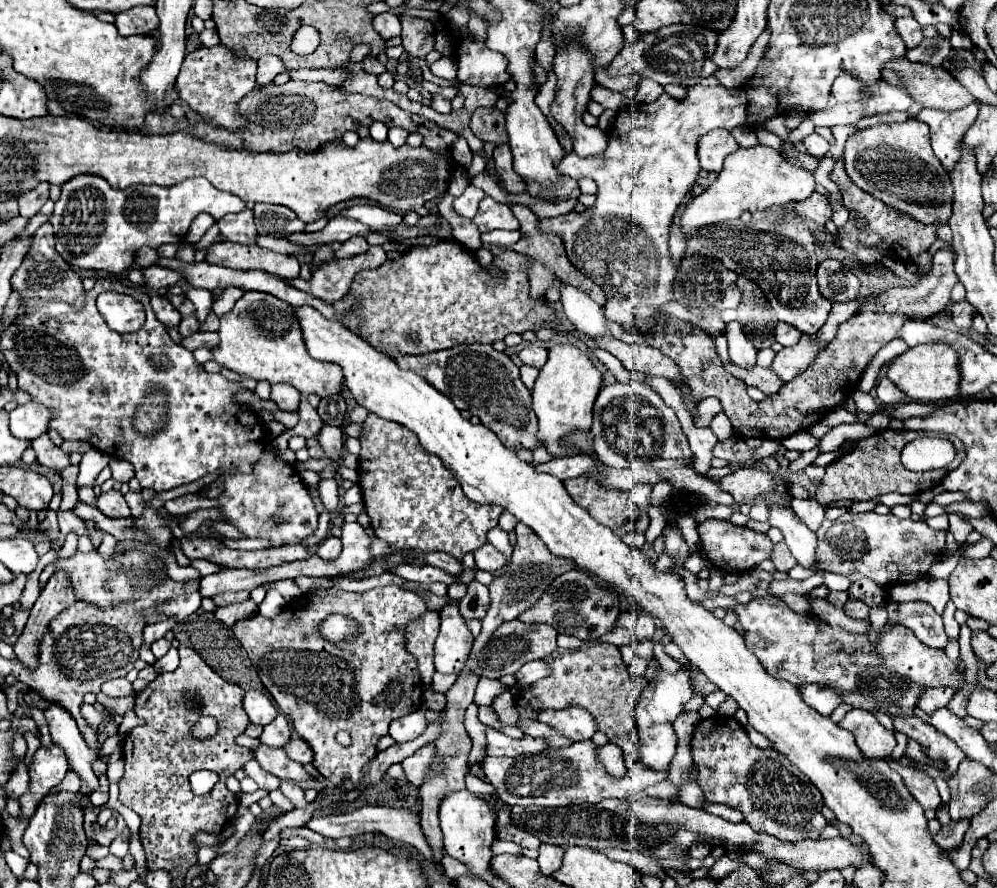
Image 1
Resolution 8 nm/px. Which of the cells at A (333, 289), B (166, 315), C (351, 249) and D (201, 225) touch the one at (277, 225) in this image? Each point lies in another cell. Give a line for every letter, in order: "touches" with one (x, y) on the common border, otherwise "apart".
A: apart
B: apart
C: apart
D: apart

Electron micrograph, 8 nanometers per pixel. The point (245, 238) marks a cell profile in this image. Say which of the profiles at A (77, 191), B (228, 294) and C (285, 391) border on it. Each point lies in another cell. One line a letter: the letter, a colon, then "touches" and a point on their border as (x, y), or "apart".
A: touches (230, 212)
B: apart
C: apart

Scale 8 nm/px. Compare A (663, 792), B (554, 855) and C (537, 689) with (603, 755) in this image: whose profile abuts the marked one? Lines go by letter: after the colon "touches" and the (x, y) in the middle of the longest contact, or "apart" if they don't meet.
A: apart
B: apart
C: touches (620, 750)

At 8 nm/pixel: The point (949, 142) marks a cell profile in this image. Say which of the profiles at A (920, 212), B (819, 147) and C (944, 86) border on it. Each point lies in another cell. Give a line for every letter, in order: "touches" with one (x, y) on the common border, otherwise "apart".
A: touches (930, 143)
B: apart
C: touches (945, 110)

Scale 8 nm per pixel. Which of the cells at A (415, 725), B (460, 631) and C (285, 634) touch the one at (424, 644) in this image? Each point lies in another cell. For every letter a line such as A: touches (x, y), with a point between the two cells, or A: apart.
A: apart
B: touches (435, 640)
C: touches (411, 652)

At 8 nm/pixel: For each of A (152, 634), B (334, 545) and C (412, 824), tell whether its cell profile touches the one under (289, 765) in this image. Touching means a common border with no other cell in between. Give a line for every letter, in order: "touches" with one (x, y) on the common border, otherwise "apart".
A: apart
B: apart
C: apart

